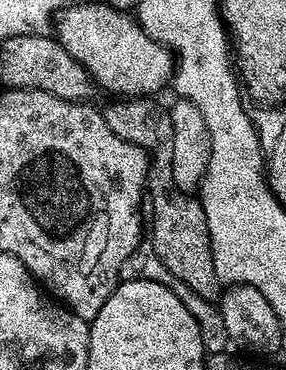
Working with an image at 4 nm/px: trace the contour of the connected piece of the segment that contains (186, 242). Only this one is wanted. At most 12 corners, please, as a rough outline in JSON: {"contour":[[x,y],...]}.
{"contour":[[157,100],[101,114],[146,150],[148,241],[160,263],[214,301],[220,282],[204,207],[170,181],[172,119]]}

